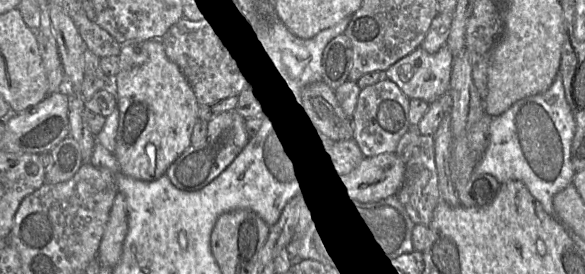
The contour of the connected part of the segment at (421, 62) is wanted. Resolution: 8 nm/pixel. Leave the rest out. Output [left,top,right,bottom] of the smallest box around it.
[384,45,453,104]

